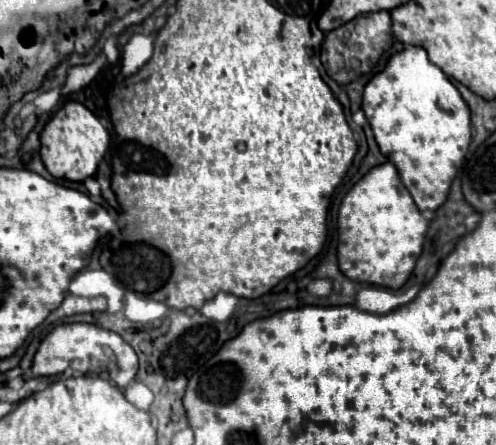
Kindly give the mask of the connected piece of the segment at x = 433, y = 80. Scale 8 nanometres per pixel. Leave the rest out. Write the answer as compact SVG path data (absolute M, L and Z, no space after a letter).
M406 46L402 52L392 54L378 74L364 86L362 110L374 132L380 152L396 166L402 184L408 188L418 210L436 210L448 196L452 178L456 176L468 146L470 146L470 108L460 96L458 88L448 76L428 60L428 52L420 46Z

